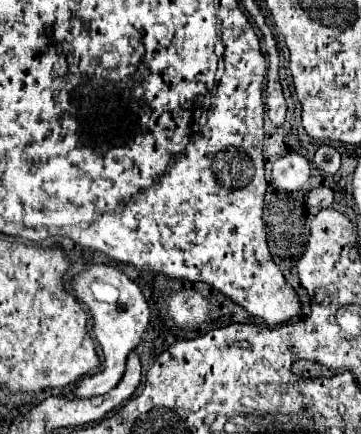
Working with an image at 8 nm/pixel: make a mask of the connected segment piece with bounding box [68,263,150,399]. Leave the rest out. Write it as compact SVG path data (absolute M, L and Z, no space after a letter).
M90 263L74 279L72 285L74 285L76 297L88 305L92 319L94 319L96 339L100 341L100 345L104 349L104 365L102 365L104 369L92 377L84 377L68 395L70 399L74 399L74 397L88 399L94 395L108 393L122 379L122 375L126 371L126 359L140 345L142 333L148 327L150 307L148 307L144 295L140 293L140 287L132 279L128 279L118 267L112 267L112 265Z

